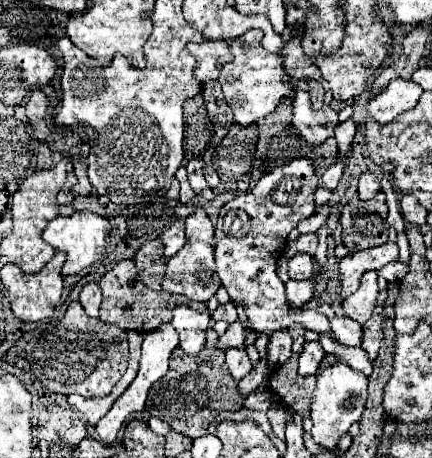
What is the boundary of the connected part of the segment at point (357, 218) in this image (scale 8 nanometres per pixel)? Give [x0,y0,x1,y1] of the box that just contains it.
[340,192,388,252]

